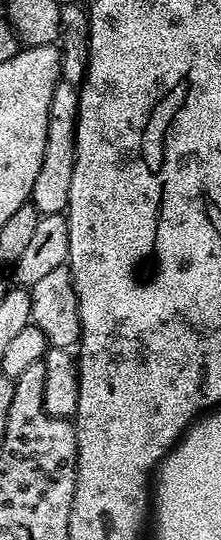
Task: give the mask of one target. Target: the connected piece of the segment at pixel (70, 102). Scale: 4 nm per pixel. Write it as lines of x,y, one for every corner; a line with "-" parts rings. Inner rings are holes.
65,79
57,81
55,94
51,94
51,110
47,118
47,150
43,150
43,166
35,177
35,186
29,195
35,210
41,216
60,216
69,207
71,170
75,168
75,130
79,100
78,85

